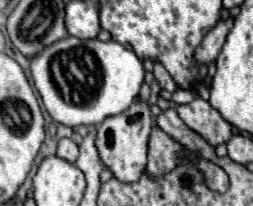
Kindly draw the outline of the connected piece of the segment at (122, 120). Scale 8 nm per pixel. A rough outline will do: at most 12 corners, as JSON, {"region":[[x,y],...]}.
{"region":[[135,99],[97,127],[101,161],[123,183],[147,165],[151,109]]}

